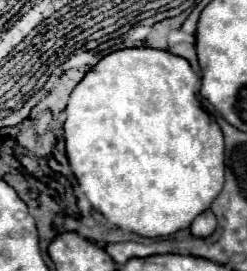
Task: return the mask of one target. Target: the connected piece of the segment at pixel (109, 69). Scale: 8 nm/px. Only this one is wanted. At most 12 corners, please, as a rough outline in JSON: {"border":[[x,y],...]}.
{"border":[[127,48],[71,92],[75,194],[147,238],[223,190],[181,56]]}

